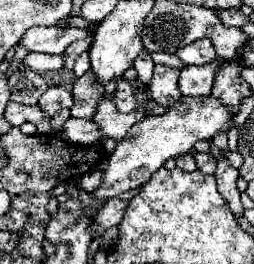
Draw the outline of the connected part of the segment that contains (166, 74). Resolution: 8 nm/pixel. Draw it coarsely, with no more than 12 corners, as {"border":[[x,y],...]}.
{"border":[[154,67],[148,89],[158,105],[180,99],[180,69]]}

